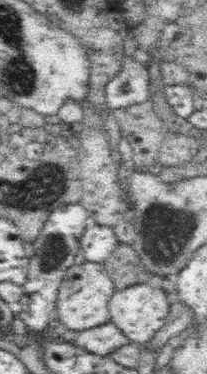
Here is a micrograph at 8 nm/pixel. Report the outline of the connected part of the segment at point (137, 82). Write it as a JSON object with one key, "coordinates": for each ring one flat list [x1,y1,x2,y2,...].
{"coordinates":[[133,56,122,59,122,68,105,85,105,99,111,109,143,103,149,97,149,73]]}

